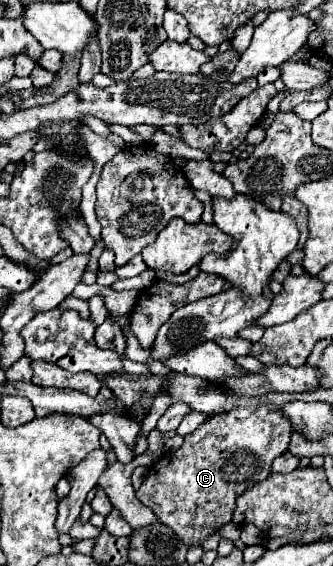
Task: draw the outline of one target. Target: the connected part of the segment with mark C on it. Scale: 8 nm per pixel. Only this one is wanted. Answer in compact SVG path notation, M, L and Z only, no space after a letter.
M248 405L214 415L194 433L186 435L180 449L162 455L162 459L154 463L136 491L136 497L150 507L186 547L198 545L232 519L236 497L252 487L248 483L264 481L270 475L272 461L288 451L290 435L290 419L274 405Z

